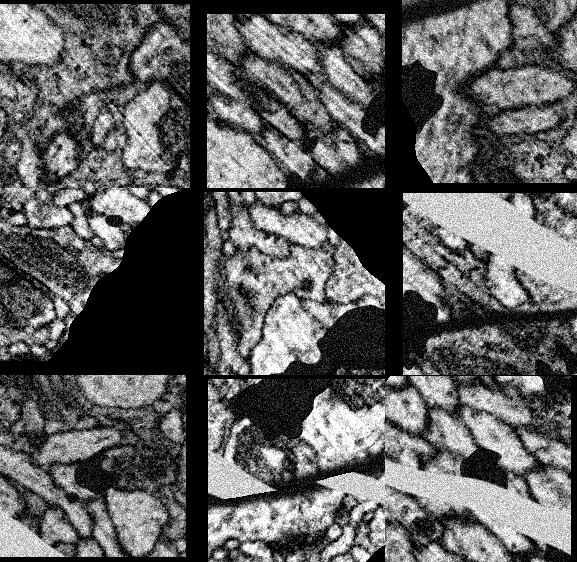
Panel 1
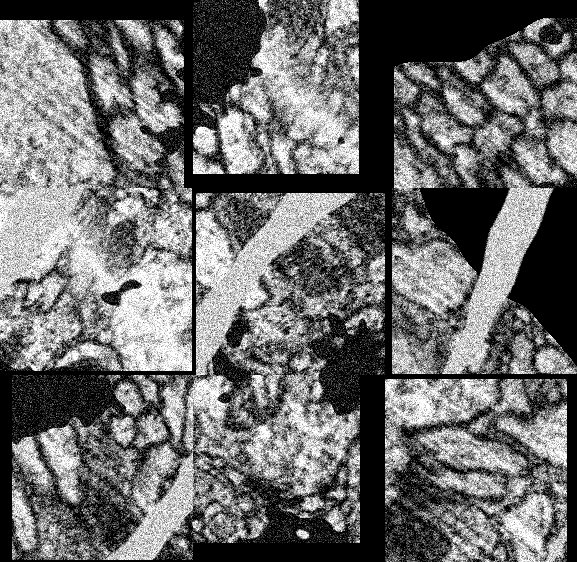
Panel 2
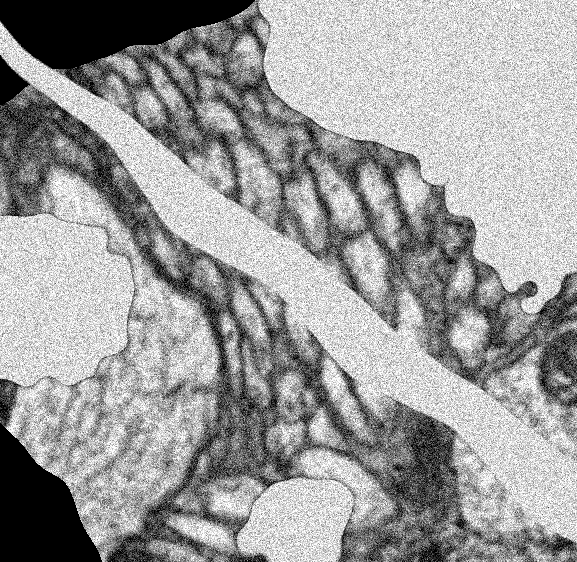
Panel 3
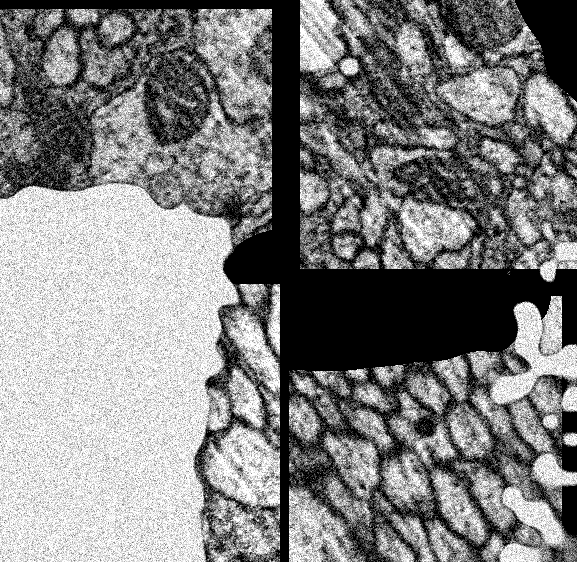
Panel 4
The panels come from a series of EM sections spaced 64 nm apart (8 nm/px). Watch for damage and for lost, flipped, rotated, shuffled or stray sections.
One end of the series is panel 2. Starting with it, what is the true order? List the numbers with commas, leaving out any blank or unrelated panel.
2, 1, 4, 3

